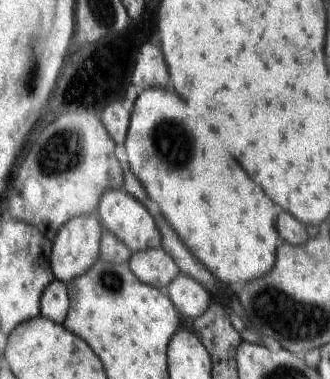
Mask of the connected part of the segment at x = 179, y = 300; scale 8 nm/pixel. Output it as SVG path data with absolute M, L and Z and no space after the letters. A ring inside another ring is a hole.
M180 271L170 282L166 294L182 317L194 320L208 309L210 300L213 298L199 281L193 280L192 277Z

